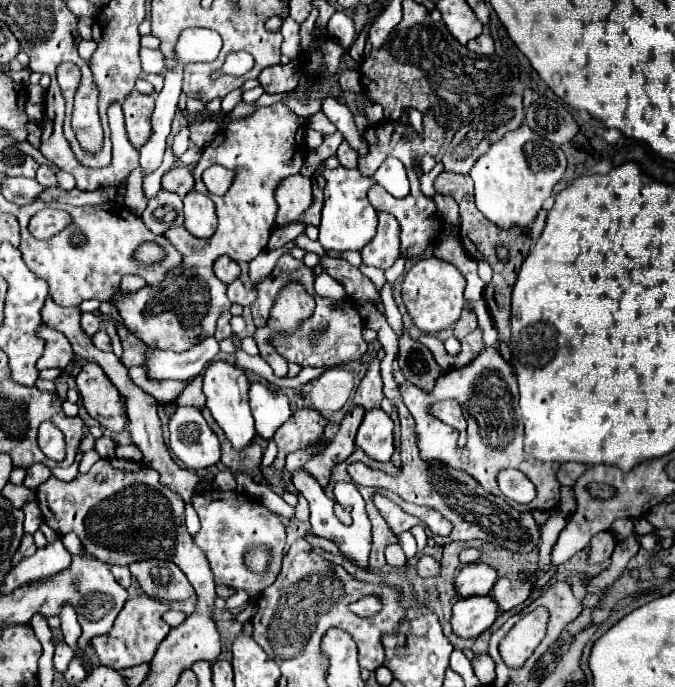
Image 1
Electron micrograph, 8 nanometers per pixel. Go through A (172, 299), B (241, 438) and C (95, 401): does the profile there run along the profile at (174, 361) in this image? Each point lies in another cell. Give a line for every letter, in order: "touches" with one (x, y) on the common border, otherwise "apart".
A: touches (178, 351)
B: touches (206, 367)
C: apart

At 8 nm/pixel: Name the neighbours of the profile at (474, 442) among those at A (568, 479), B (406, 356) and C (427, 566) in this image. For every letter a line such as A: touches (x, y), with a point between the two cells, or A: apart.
A: touches (557, 474)
B: touches (424, 389)
C: apart

